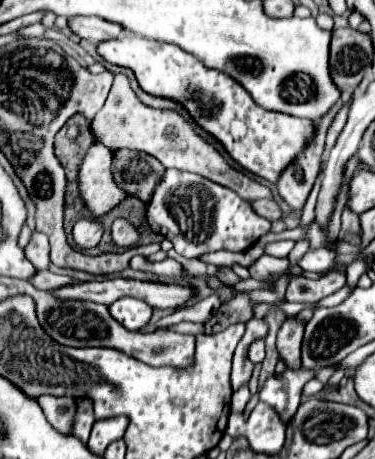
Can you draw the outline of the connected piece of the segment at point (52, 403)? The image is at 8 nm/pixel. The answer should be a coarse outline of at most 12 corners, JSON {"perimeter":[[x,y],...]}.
{"perimeter":[[38,396],[48,422],[70,434],[74,400]]}

